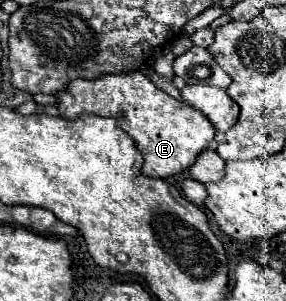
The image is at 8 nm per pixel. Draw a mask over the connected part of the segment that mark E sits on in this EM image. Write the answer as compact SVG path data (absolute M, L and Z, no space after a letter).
M128 72L122 76L102 76L96 80L74 80L66 90L56 94L58 110L64 118L74 120L82 114L96 116L118 116L122 114L120 126L126 130L138 150L144 156L142 174L154 178L168 178L190 168L200 152L214 146L214 124L196 108L172 98L154 86L154 82L142 72Z

